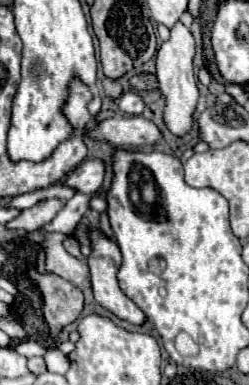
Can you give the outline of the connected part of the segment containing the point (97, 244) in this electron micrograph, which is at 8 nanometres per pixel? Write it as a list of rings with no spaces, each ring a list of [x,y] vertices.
[[[87,226],[87,238],[91,242],[91,256],[89,256],[89,270],[91,270],[91,286],[93,286],[93,294],[95,294],[95,300],[111,310],[115,316],[123,318],[123,320],[129,320],[133,324],[143,324],[145,322],[145,314],[141,312],[141,308],[119,288],[117,284],[117,270],[119,270],[119,264],[121,264],[121,252],[119,252],[119,246],[115,244],[115,240],[111,236],[107,236],[103,230],[99,230],[97,226]]]

